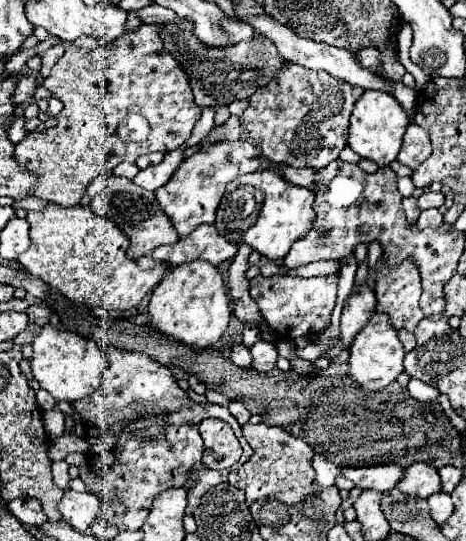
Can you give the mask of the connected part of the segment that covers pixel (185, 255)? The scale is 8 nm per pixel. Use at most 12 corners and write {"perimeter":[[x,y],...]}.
{"perimeter":[[201,224],[173,244],[173,266],[201,258],[219,266],[235,258],[237,246],[215,226]]}

